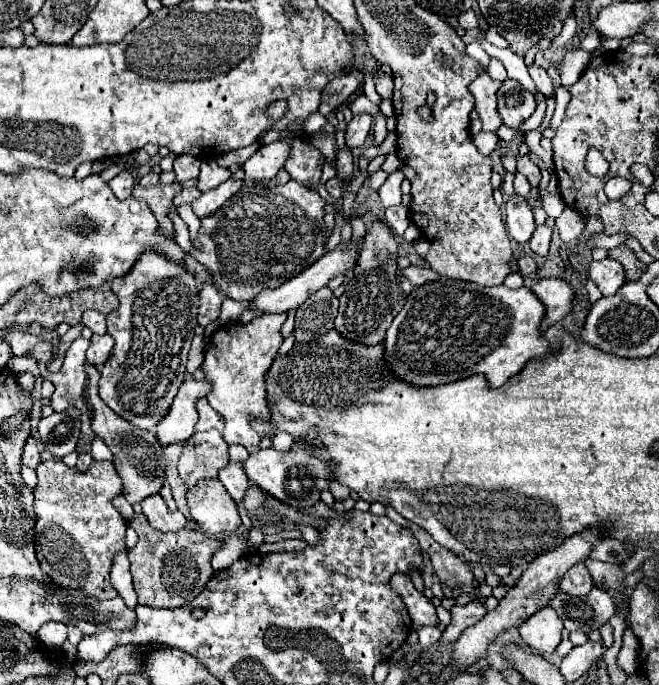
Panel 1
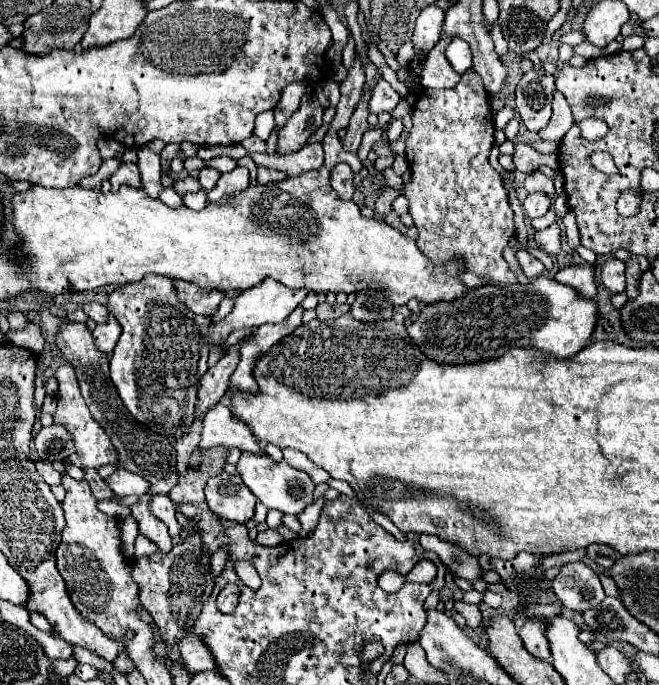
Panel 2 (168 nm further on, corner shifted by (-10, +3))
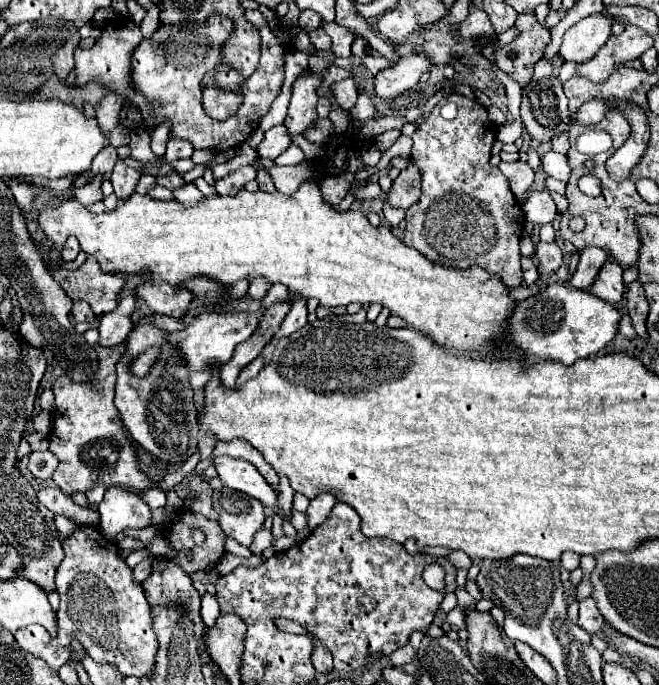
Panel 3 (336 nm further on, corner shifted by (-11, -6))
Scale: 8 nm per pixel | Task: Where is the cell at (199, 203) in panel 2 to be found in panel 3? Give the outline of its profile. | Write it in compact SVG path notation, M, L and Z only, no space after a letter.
M185 182L181 188L173 190L173 196L175 196L175 200L183 202L183 206L195 206L195 202L199 202L199 198L203 198L203 194L195 188L193 182L189 182L189 184Z

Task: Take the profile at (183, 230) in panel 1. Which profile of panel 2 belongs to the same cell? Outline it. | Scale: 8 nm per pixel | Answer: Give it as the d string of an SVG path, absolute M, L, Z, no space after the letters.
M166 187L166 189L160 193L160 199L162 199L168 207L172 207L172 209L178 209L178 207L184 205L182 197L180 197L172 187Z

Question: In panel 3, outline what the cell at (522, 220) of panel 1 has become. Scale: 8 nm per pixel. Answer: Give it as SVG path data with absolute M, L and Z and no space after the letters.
M533 190L529 192L529 198L527 202L523 204L523 214L525 214L525 220L531 222L531 224L547 224L547 222L553 222L553 218L557 216L557 208L555 208L555 202L549 194L549 190Z

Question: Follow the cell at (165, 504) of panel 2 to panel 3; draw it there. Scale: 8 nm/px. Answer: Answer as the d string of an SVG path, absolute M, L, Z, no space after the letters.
M107 488L99 504L99 514L101 534L111 542L115 542L115 536L125 528L147 528L151 524L149 506L123 488Z

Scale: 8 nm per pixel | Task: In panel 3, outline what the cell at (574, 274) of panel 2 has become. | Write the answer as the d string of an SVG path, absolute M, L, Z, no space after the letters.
M591 246L591 248L581 250L581 258L579 258L577 272L575 272L575 276L569 280L569 284L571 284L573 288L579 288L579 290L589 290L589 286L593 284L599 268L601 268L603 262L607 262L607 260L609 260L609 250L605 250L605 248Z

